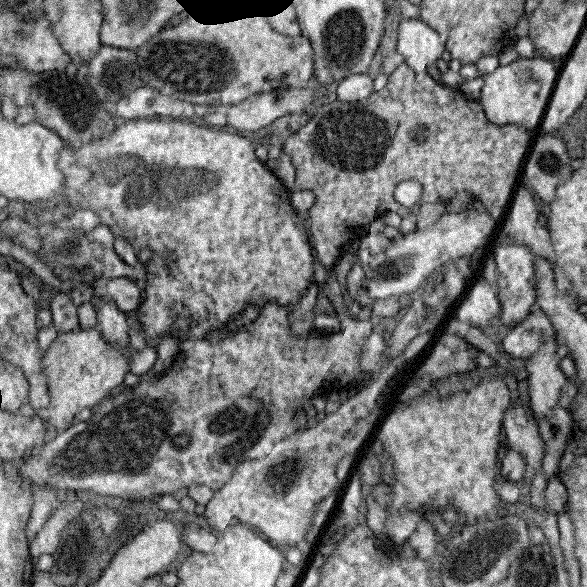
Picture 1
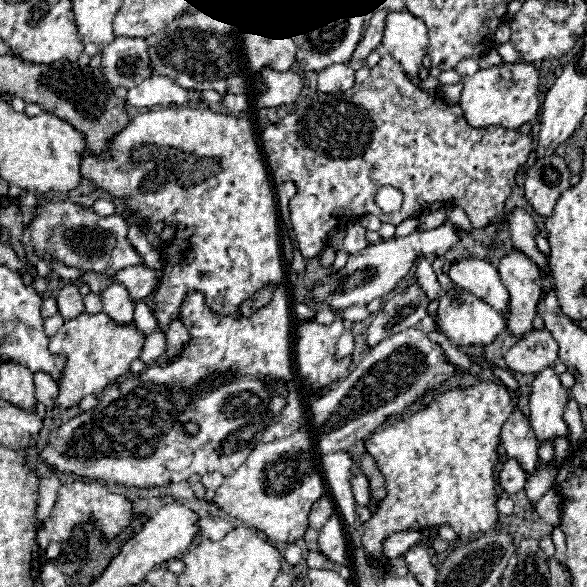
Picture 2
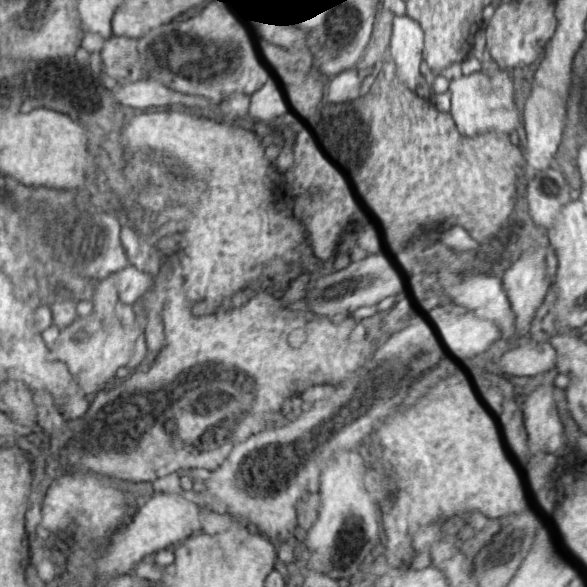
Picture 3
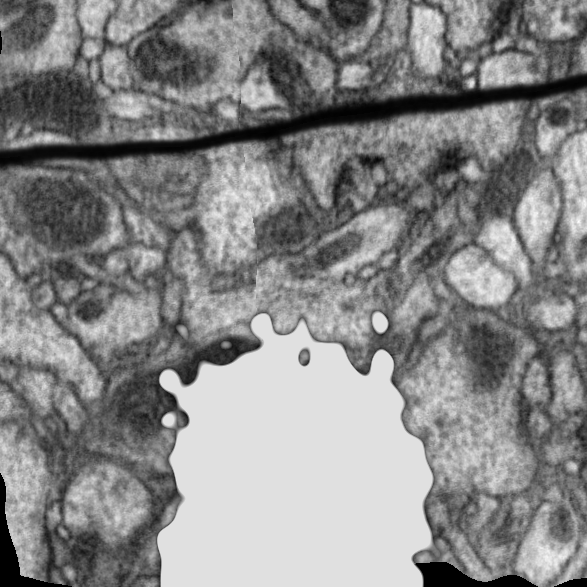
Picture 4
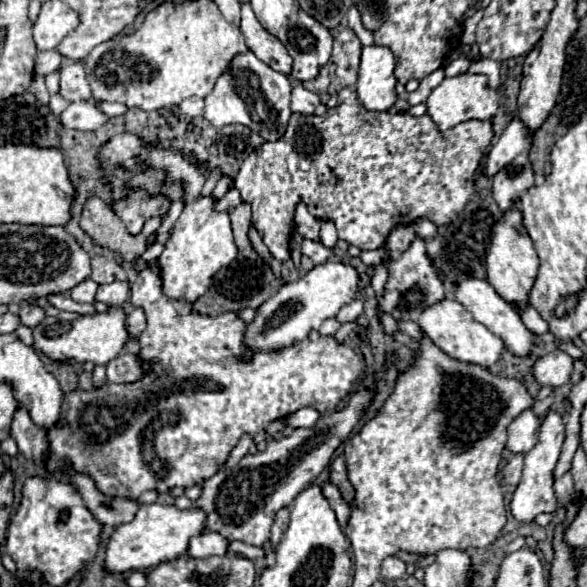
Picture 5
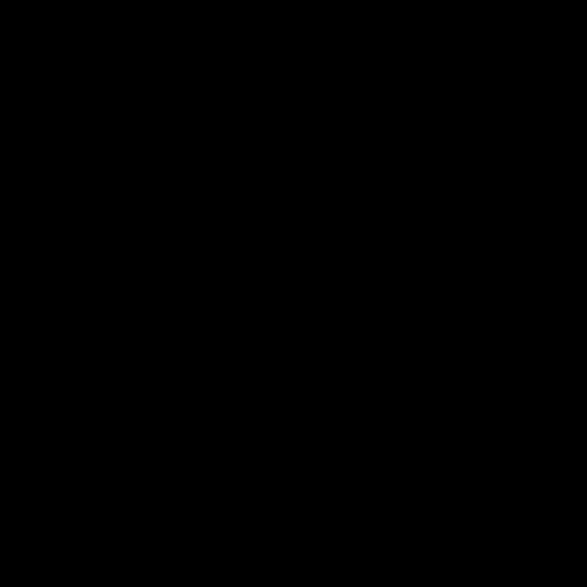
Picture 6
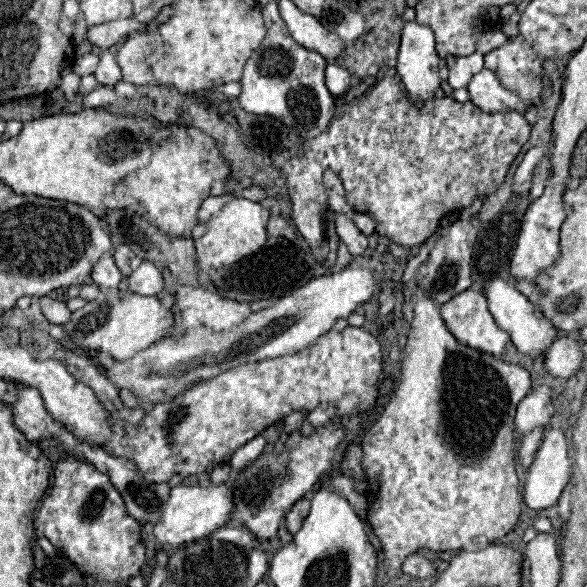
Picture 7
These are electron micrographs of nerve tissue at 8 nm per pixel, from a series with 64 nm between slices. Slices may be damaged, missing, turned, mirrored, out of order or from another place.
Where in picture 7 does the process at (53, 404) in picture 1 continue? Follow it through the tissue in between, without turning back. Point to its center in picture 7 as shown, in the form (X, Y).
(121, 323)

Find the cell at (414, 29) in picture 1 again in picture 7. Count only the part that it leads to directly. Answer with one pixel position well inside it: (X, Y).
(418, 59)

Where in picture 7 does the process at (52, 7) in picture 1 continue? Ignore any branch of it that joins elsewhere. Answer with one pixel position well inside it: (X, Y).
(107, 4)

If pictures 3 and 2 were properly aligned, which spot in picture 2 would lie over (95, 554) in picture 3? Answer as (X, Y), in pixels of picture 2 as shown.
(106, 565)

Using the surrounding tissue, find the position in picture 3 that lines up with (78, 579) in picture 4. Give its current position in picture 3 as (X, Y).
(54, 577)

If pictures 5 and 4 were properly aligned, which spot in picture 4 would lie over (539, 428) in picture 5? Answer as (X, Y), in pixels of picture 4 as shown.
(552, 375)

